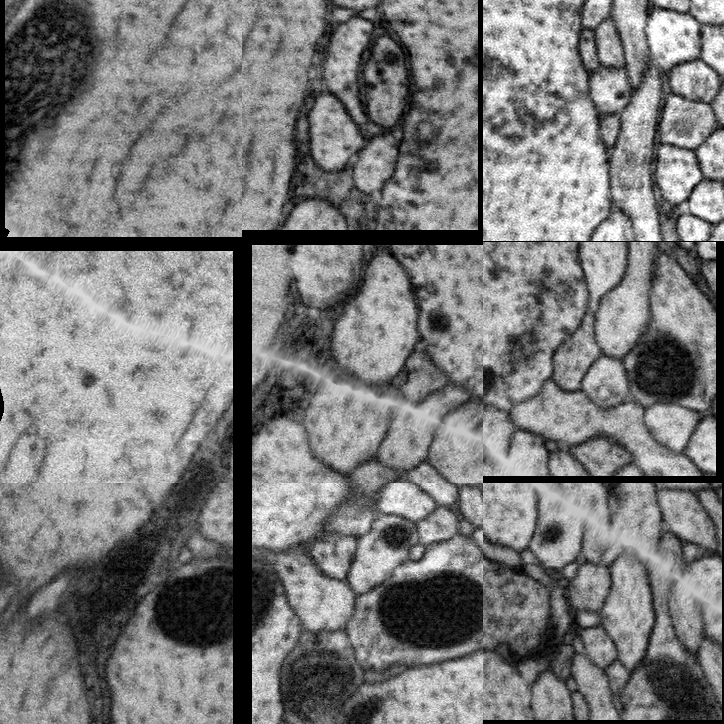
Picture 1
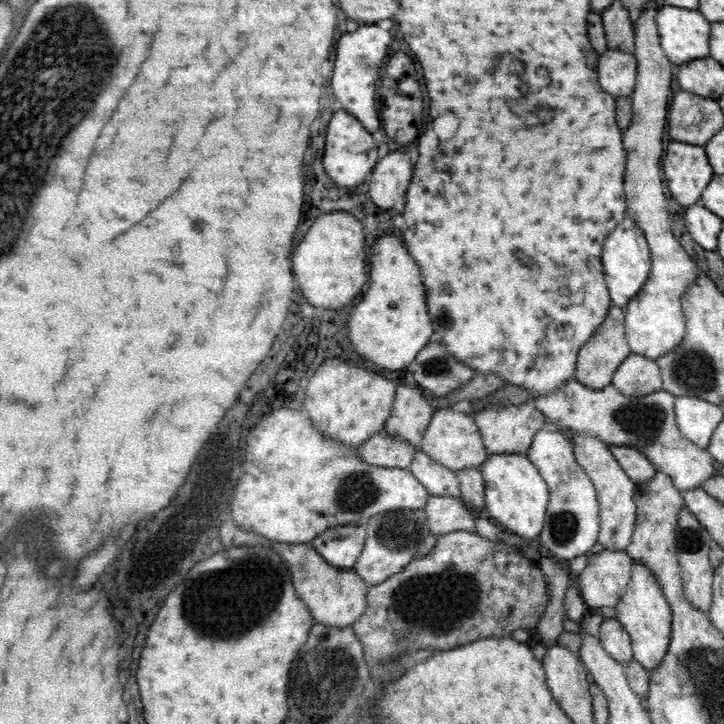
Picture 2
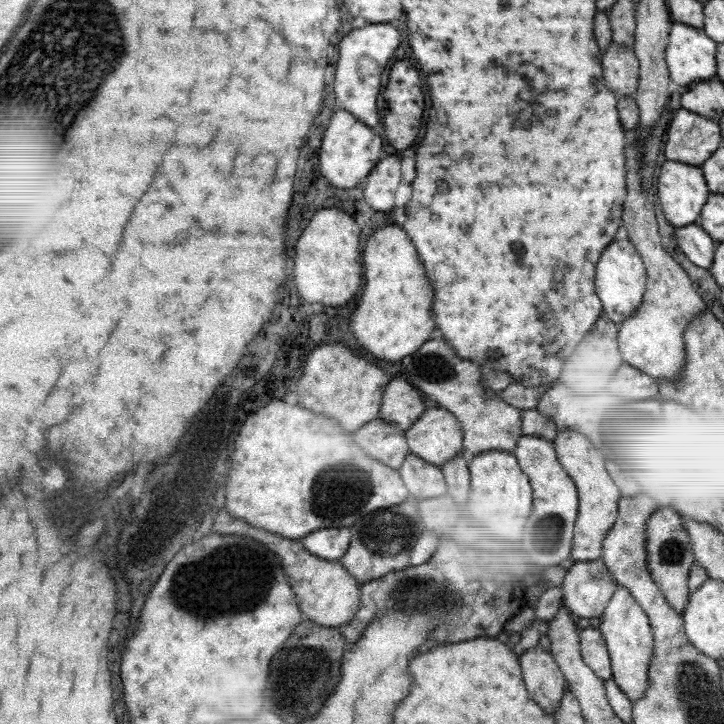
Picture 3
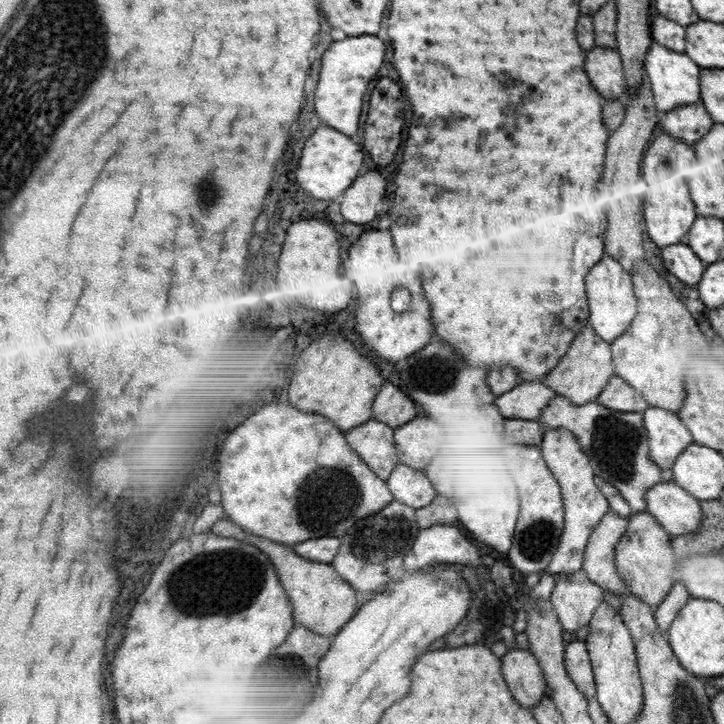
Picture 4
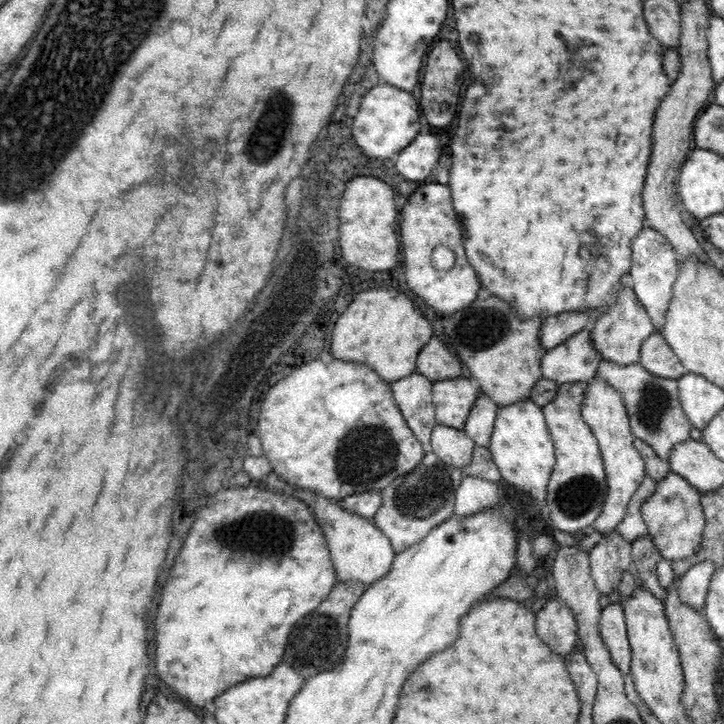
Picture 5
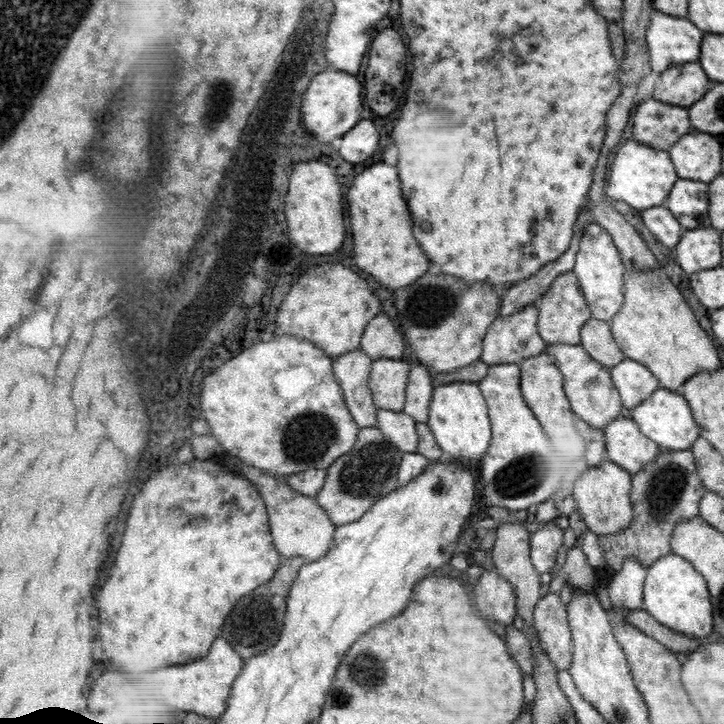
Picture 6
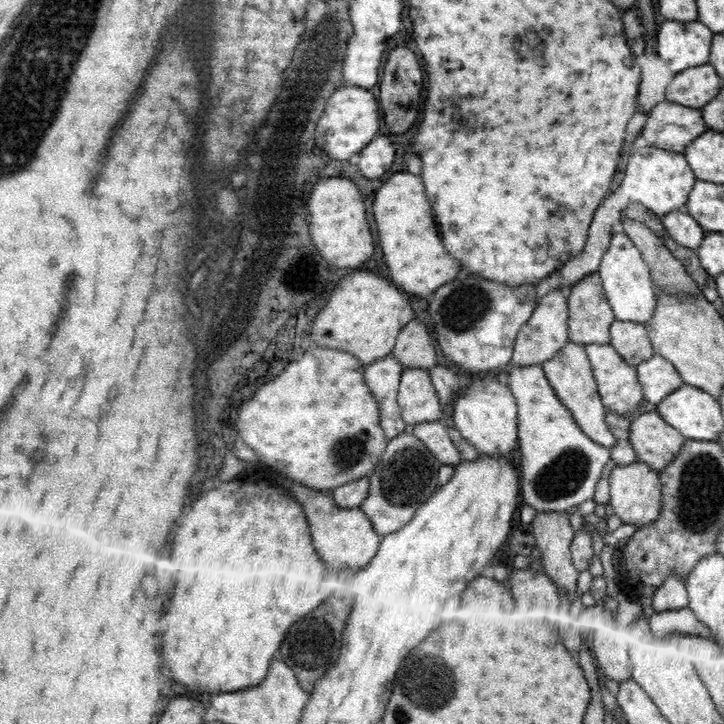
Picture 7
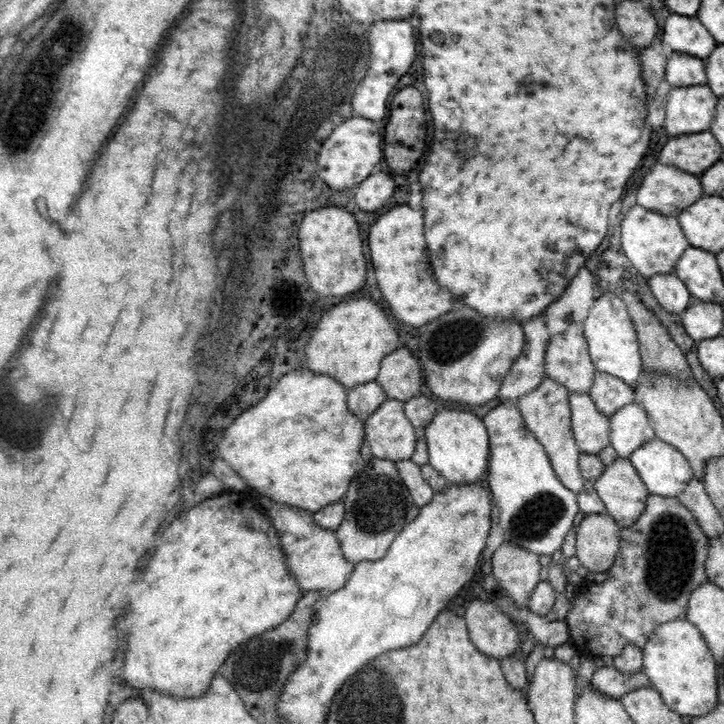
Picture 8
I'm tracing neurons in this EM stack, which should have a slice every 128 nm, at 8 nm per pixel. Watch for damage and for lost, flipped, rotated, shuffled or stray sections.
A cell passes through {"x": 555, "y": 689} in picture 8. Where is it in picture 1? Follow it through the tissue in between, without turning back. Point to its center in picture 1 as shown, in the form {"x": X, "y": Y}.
{"x": 596, "y": 642}

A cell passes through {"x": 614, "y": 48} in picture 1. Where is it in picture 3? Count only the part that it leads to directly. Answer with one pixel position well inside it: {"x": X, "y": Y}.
{"x": 623, "y": 19}

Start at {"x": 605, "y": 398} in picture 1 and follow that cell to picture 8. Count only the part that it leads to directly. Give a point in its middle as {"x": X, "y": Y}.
{"x": 611, "y": 394}

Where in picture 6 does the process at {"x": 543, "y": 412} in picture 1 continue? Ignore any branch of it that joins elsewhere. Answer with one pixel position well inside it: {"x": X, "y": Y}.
{"x": 595, "y": 399}

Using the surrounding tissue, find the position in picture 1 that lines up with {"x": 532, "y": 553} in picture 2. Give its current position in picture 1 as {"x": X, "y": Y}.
{"x": 518, "y": 559}

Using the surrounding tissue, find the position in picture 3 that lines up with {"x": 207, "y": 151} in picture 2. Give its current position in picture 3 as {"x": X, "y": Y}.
{"x": 204, "y": 146}

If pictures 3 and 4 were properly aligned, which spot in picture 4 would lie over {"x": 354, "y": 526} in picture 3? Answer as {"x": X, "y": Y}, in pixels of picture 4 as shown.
{"x": 340, "y": 536}

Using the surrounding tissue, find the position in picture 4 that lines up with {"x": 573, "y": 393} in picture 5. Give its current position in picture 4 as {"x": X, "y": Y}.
{"x": 536, "y": 430}

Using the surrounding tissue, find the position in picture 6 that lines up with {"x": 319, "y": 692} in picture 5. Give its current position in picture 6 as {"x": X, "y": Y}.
{"x": 256, "y": 676}

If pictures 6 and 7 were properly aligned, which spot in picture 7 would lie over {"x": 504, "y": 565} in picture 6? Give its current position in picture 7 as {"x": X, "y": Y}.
{"x": 545, "y": 571}

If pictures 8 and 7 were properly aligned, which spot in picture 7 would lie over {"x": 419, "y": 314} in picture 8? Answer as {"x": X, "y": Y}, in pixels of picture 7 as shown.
{"x": 435, "y": 276}

